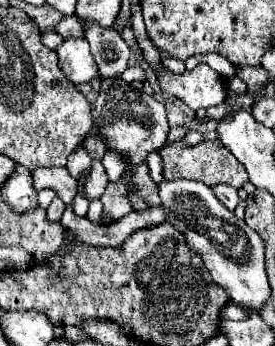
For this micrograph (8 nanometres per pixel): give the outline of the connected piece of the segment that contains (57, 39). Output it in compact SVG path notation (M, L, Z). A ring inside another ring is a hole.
M40 30L40 34L43 44L51 50L56 50L57 46L64 40L63 37L55 31L46 31L43 33L43 31Z

